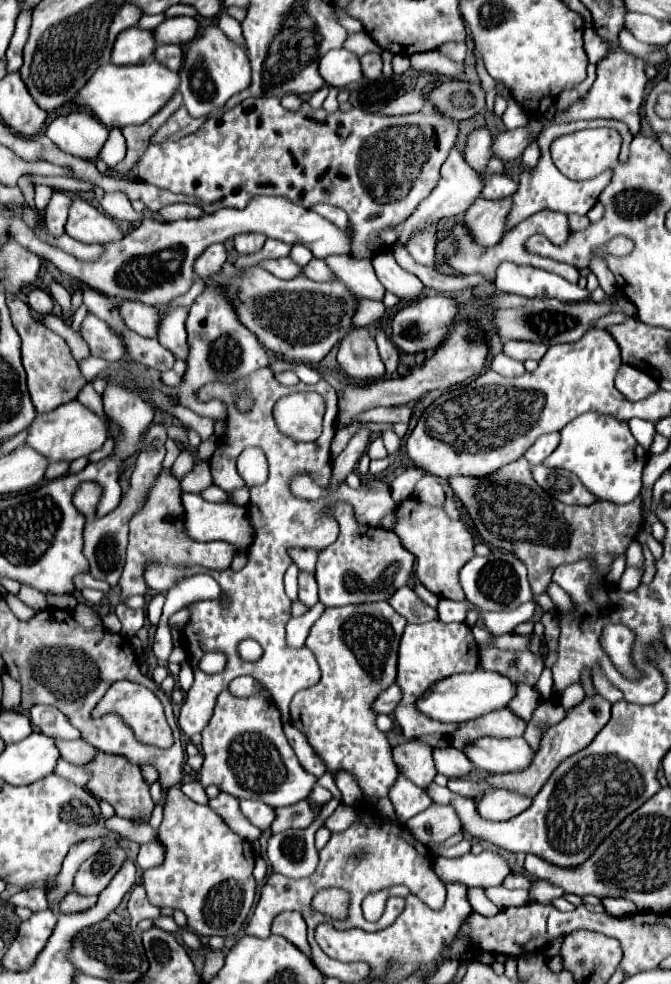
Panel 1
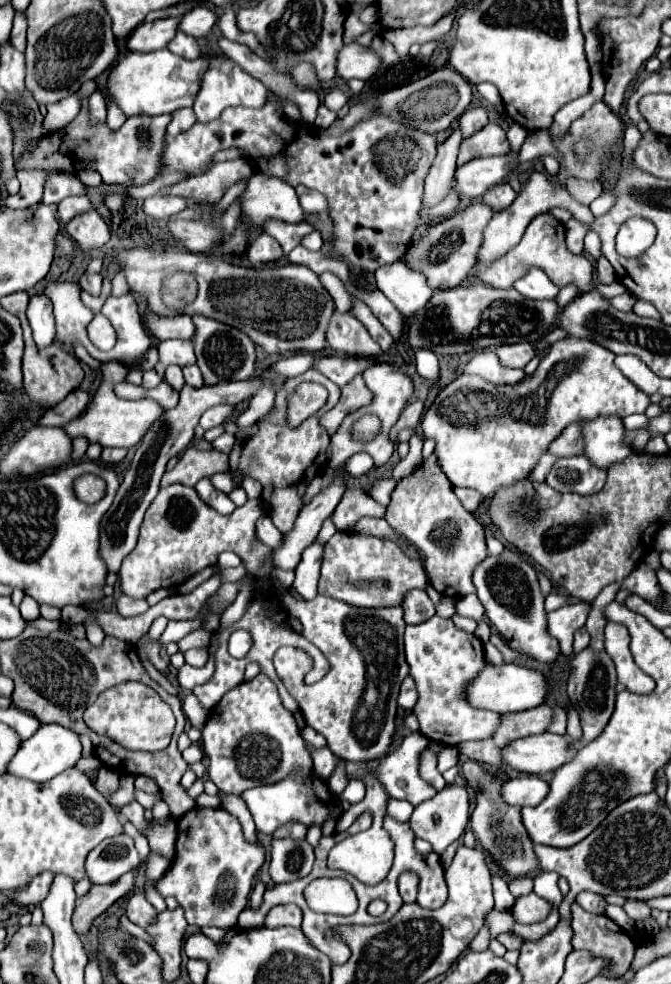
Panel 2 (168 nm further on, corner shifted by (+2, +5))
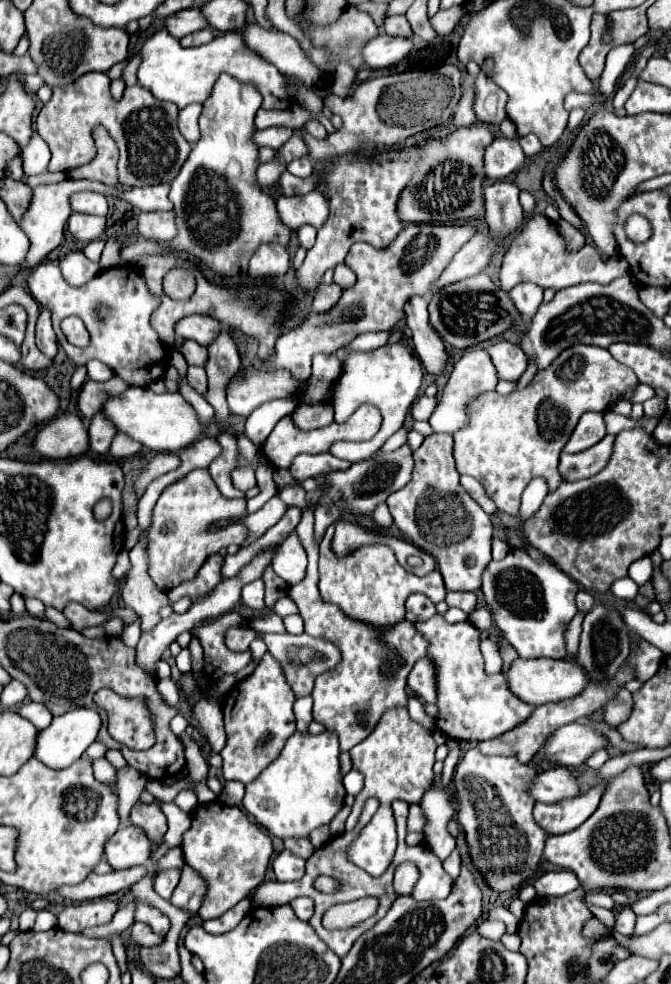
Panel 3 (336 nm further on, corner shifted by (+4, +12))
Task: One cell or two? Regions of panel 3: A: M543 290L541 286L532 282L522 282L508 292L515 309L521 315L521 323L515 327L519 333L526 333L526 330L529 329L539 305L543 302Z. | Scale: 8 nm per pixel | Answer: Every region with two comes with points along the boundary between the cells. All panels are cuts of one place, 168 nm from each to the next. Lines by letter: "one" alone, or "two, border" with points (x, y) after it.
A: one

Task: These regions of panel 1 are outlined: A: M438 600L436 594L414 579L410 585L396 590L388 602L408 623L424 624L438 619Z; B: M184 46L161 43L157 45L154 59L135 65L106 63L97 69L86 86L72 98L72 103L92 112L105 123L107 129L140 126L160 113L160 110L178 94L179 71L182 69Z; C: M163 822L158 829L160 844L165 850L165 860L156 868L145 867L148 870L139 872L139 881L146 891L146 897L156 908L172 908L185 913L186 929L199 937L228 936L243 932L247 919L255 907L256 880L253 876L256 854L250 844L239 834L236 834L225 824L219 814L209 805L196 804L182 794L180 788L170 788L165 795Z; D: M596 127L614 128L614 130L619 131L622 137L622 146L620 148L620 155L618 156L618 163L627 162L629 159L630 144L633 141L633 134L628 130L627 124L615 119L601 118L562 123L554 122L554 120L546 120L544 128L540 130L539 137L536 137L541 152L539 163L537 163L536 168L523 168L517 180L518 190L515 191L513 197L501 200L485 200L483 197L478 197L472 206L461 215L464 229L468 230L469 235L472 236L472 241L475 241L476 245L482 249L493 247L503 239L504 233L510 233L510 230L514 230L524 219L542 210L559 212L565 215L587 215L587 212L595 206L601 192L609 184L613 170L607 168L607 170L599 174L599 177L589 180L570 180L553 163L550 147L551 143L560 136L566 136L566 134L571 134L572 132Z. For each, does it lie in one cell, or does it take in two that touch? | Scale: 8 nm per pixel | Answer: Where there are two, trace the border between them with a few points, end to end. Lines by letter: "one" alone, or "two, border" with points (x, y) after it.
A: two, border (411, 584), (413, 590), (426, 603), (435, 608)
B: two, border (154, 59), (166, 65), (177, 71)
C: one
D: two, border (512, 197), (510, 209), (503, 223), (504, 232)

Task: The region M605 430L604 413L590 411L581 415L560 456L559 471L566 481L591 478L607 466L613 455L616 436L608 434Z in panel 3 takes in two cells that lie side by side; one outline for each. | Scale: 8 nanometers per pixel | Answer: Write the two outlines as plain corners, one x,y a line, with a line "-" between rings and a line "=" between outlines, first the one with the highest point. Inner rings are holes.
584,412
573,434
568,439
564,452
575,454
588,450
603,439
607,434
605,430
604,413
=
607,433
600,442
584,452
571,454
562,451
559,464
562,476
566,481
574,482
599,474
611,460
615,439
616,436

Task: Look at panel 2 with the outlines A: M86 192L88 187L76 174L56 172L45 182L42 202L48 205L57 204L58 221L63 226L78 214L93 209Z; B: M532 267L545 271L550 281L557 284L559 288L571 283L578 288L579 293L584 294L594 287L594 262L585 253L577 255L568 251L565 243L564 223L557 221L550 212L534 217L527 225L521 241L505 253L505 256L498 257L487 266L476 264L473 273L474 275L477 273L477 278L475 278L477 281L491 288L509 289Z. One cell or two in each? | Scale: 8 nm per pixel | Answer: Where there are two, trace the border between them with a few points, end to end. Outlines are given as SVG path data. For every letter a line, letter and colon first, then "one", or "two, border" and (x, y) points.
A: two, border (85, 194), (65, 196), (58, 204)
B: one

